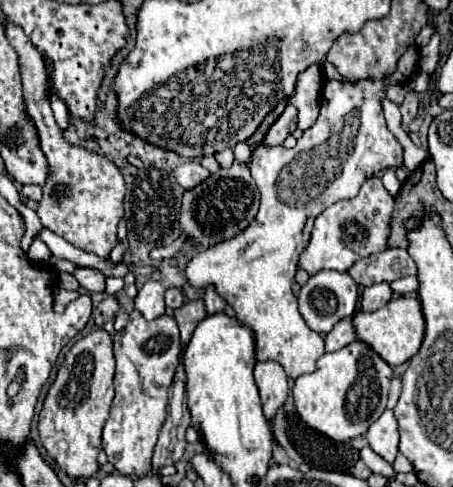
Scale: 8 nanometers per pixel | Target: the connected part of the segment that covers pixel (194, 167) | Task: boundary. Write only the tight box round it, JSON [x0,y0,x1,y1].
[174,161,210,189]

